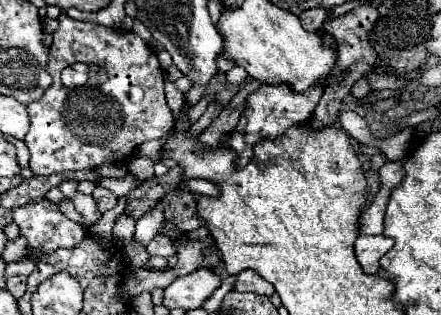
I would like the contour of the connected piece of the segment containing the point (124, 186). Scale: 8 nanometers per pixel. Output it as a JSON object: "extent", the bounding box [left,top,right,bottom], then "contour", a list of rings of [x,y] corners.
{"extent":[99,174,137,198],"contour":[[[127,174],[127,176],[121,178],[121,180],[117,180],[117,178],[103,178],[103,180],[99,182],[99,186],[111,190],[115,196],[121,198],[121,196],[129,194],[129,190],[133,190],[133,188],[137,186],[137,182],[135,182],[135,178],[133,178],[131,174]]]}

